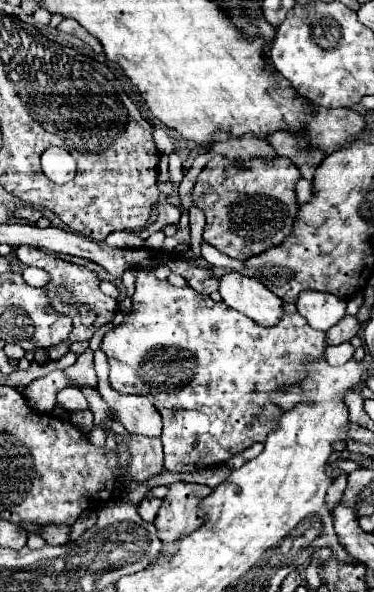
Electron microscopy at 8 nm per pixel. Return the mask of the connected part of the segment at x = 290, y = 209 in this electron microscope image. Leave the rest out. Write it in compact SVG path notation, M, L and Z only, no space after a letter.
M281 156L269 164L253 158L247 166L233 162L227 168L203 170L191 194L193 204L207 216L203 240L225 256L237 260L247 260L281 244L281 240L293 230L297 216L295 182L299 178L301 174L297 168Z

